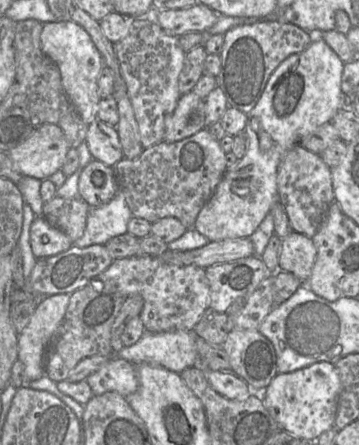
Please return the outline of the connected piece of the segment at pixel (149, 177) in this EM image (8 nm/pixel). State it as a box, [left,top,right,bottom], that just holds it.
[113,128,226,229]

